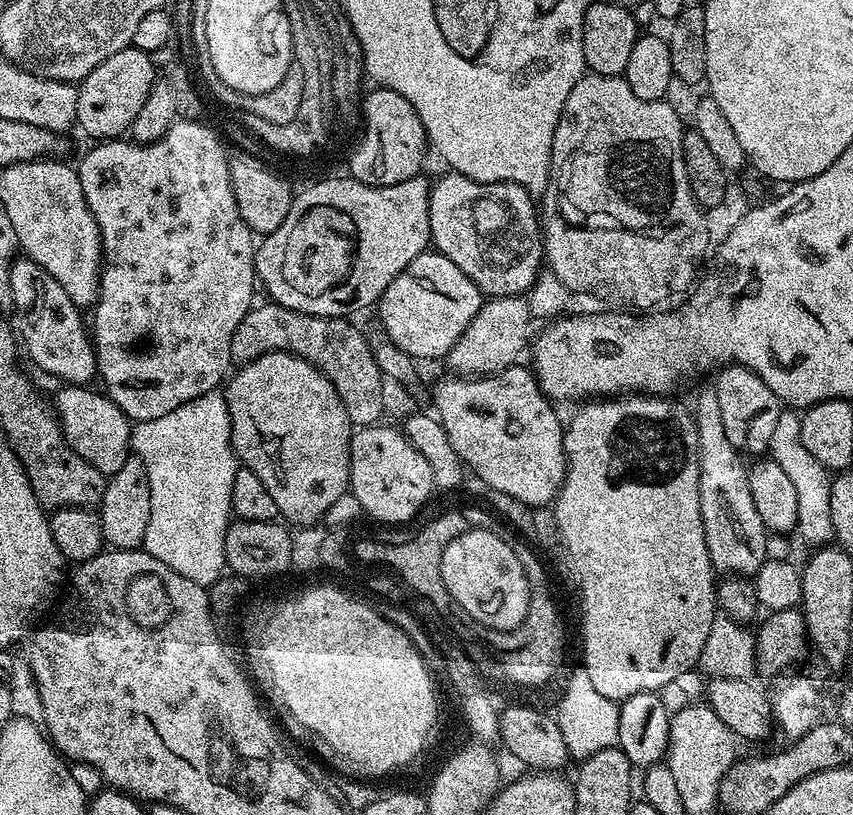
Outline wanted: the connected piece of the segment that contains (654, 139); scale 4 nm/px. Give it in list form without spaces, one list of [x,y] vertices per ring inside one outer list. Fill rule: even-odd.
[[[585,74],[580,81],[574,86],[574,90],[570,90],[570,98],[566,98],[566,106],[562,106],[562,114],[558,118],[558,126],[554,130],[554,142],[552,143],[552,161],[550,162],[550,178],[548,179],[548,185],[545,186],[542,193],[542,200],[544,200],[544,208],[542,204],[542,256],[546,261],[546,268],[553,272],[558,278],[558,281],[565,284],[568,290],[572,294],[577,292],[585,292],[588,296],[597,296],[600,300],[609,300],[609,305],[619,306],[624,310],[652,310],[660,304],[663,300],[668,300],[671,296],[676,296],[679,292],[687,293],[689,289],[693,287],[694,281],[697,279],[698,271],[696,267],[700,264],[700,259],[704,256],[704,251],[708,248],[708,224],[704,221],[706,216],[705,209],[701,208],[697,204],[694,194],[690,190],[690,182],[688,181],[688,175],[686,174],[686,162],[682,158],[682,138],[686,131],[686,125],[680,121],[680,116],[674,109],[668,105],[667,99],[662,100],[643,100],[638,98],[638,94],[634,94],[634,90],[630,90],[630,86],[624,81],[623,75],[618,76],[597,76],[595,74]],[[608,224],[608,228],[612,232],[608,232],[604,236],[604,240],[608,244],[612,244],[612,248],[596,248],[596,243],[599,242],[600,236],[596,233],[596,228],[604,228]]]

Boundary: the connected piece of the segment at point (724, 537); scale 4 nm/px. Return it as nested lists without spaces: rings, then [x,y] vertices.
[[[708,382],[699,390],[692,412],[698,426],[700,513],[713,569],[723,575],[754,576],[767,560],[769,533],[751,497],[747,463],[744,464],[745,459],[723,427],[718,392],[713,383]]]

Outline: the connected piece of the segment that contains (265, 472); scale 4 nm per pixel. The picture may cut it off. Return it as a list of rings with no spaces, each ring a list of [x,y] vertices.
[[[267,352],[237,368],[240,369],[236,373],[231,373],[232,381],[231,376],[227,381],[228,388],[226,384],[223,389],[237,461],[262,478],[262,486],[270,490],[277,513],[285,516],[283,519],[289,525],[312,526],[323,521],[326,510],[330,510],[330,506],[334,506],[350,488],[348,475],[352,469],[354,425],[346,414],[346,406],[342,406],[342,398],[338,398],[324,373],[292,352]]]

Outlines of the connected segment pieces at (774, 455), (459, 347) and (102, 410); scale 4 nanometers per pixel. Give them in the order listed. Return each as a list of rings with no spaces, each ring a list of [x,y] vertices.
[[[781,411],[778,422],[774,425],[774,434],[770,437],[770,446],[767,455],[778,466],[782,466],[783,472],[789,476],[791,484],[796,491],[798,501],[798,522],[795,531],[812,546],[828,546],[833,543],[836,531],[834,530],[834,518],[830,514],[830,490],[834,479],[833,473],[806,446],[802,446],[800,437],[800,416],[795,411]]]
[[[491,297],[481,305],[478,314],[471,320],[469,326],[467,326],[466,330],[463,332],[462,337],[458,338],[458,342],[451,347],[448,355],[444,358],[444,362],[453,370],[451,373],[460,378],[492,376],[496,372],[511,368],[519,361],[517,359],[527,342],[529,345],[530,336],[528,340],[528,332],[530,330],[530,324],[532,324],[532,317],[528,303],[523,297]]]
[[[60,386],[56,392],[54,415],[60,421],[60,429],[70,450],[74,450],[74,454],[86,458],[86,462],[90,462],[90,466],[94,466],[94,470],[98,470],[105,478],[109,478],[120,470],[130,457],[133,425],[125,416],[124,411],[107,394],[100,390],[95,392],[94,389],[95,387],[92,386]]]

